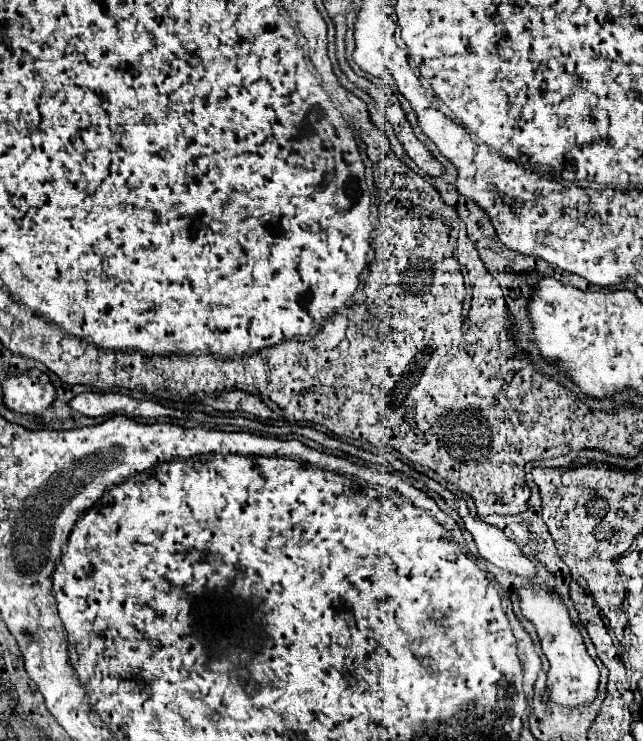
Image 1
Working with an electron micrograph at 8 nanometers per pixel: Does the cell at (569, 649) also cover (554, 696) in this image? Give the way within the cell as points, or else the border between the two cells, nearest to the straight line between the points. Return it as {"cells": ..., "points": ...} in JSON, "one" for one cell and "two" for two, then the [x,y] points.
{"cells":"one","points":[[557,693]]}

